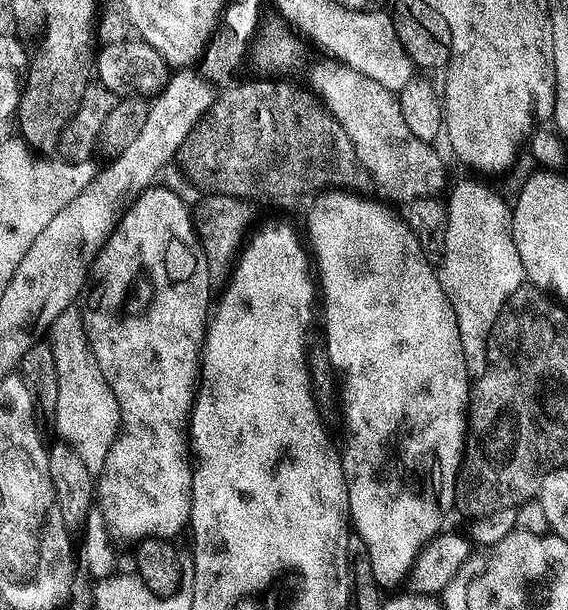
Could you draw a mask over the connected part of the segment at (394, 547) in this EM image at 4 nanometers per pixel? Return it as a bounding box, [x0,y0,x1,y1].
[306,190,470,590]

